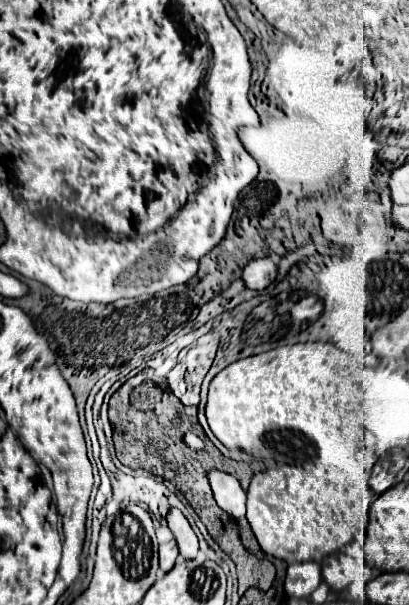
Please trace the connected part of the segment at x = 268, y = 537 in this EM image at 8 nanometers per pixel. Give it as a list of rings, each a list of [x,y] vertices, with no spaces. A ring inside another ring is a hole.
[[[283,466],[253,476],[251,486],[247,490],[247,522],[265,554],[285,562],[319,562],[325,556],[339,550],[341,546],[349,544],[357,534],[365,530],[371,502],[373,492],[369,488],[369,470],[349,472],[327,466]]]

